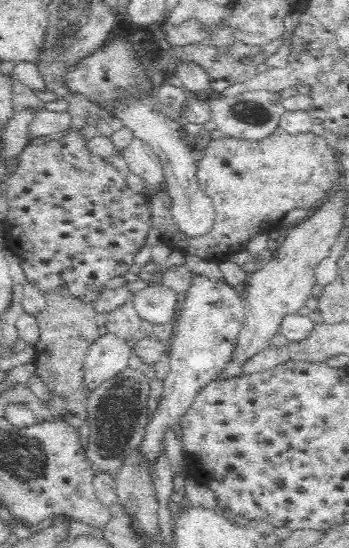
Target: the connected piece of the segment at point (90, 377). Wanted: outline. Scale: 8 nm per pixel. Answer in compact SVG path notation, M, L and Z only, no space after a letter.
M110 332L99 336L96 342L89 346L85 356L86 386L92 392L102 382L120 374L128 367L131 355L133 351L128 340Z

